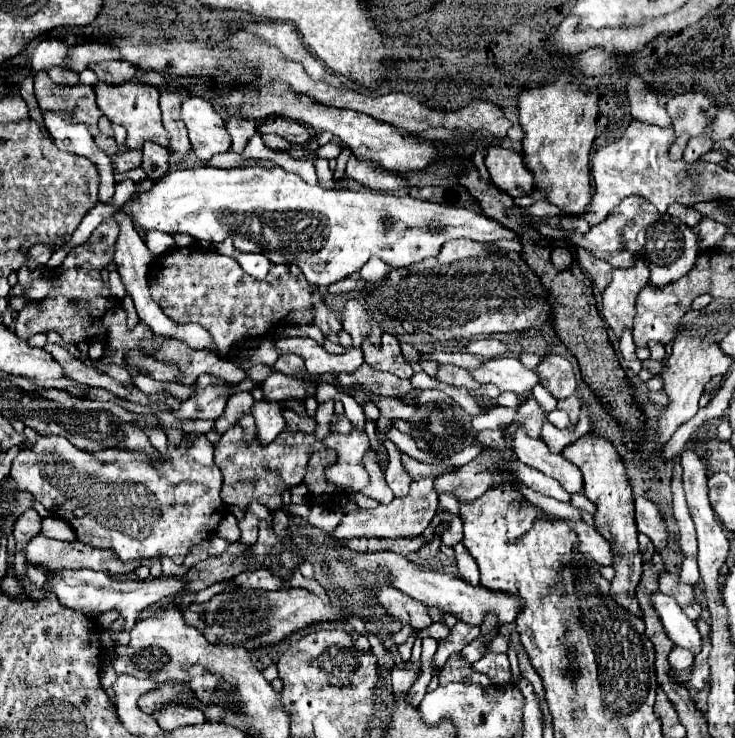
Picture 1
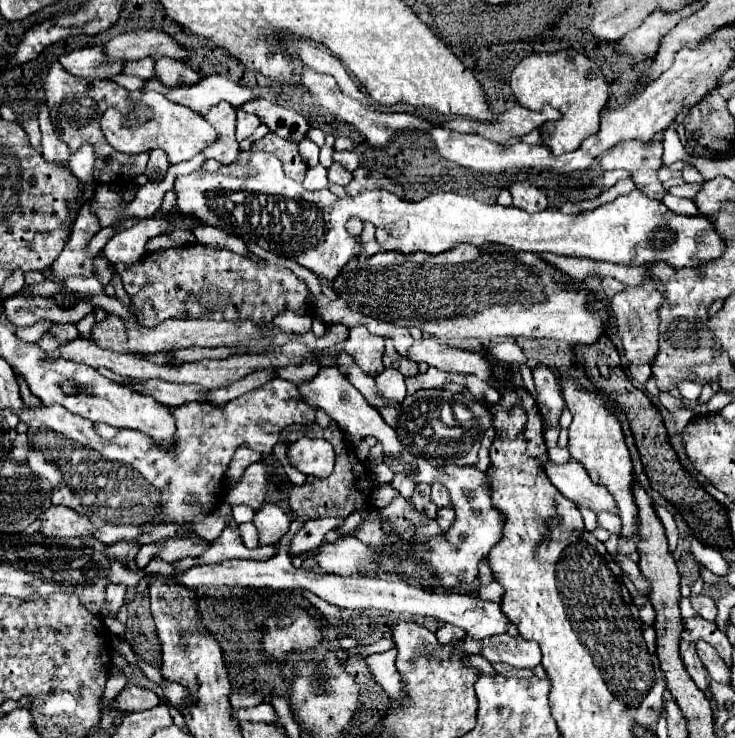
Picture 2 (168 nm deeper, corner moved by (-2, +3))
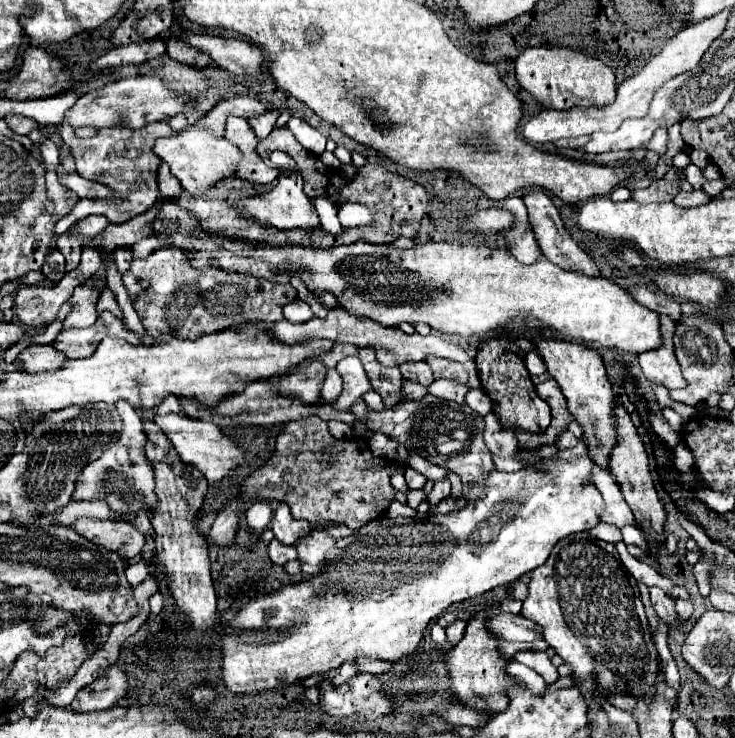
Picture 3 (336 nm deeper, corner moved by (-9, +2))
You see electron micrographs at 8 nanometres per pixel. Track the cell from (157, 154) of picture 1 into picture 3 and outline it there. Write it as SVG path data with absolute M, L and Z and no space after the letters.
M164 162L158 172L158 184L160 184L160 200L174 200L182 196L182 186L178 184L178 178L170 172L170 168Z

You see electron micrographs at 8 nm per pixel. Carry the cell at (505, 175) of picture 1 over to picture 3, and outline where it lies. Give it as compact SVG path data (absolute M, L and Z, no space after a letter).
M540 190L530 192L530 194L524 196L524 202L526 202L526 208L528 208L528 216L530 216L530 224L534 228L536 242L538 242L544 258L548 258L552 264L560 266L562 270L574 270L574 272L580 272L580 274L586 274L586 276L600 276L600 270L594 264L594 260L582 248L578 248L578 244L564 230L564 224L560 220L556 206L552 204L552 200L544 192L540 192Z

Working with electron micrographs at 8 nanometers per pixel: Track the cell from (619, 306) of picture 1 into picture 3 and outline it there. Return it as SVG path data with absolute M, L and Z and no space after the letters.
M660 316L660 330L662 330L662 348L650 350L638 356L640 368L648 380L666 388L684 388L688 382L680 372L680 364L674 354L674 322L668 316Z

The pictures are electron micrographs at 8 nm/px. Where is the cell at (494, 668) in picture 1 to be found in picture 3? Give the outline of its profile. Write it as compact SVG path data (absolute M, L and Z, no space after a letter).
M518 652L514 656L514 660L526 664L532 670L536 670L546 680L546 684L552 684L552 682L556 682L560 678L558 668L552 664L552 660L550 660L550 656L546 652Z

